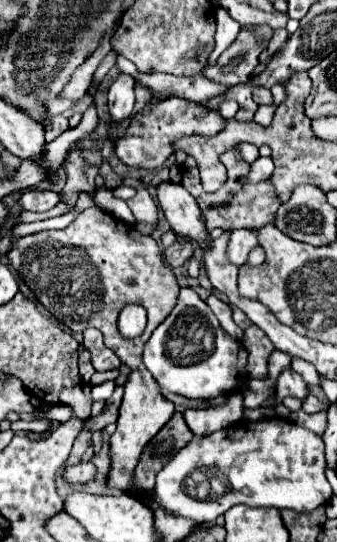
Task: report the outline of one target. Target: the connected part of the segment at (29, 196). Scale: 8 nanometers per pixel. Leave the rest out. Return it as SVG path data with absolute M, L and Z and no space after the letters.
M28 189L18 197L18 205L24 211L50 211L54 205L60 203L64 195L56 191L38 191L38 189Z

